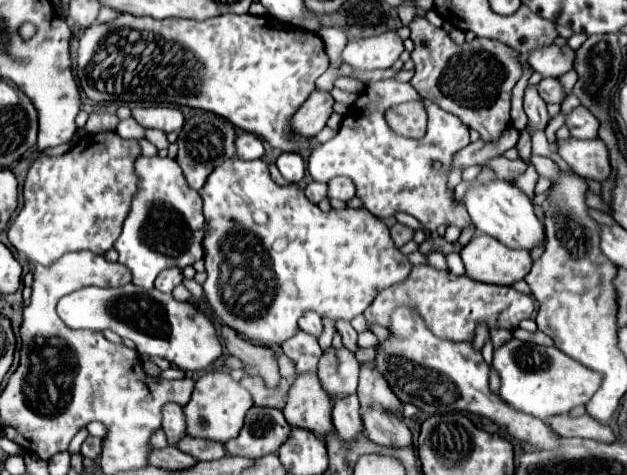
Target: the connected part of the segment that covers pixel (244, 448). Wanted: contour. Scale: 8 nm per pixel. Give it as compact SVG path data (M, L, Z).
M252 406L246 414L244 426L234 440L226 442L230 456L262 458L276 454L282 444L288 442L292 426L286 422L284 414L276 408Z

